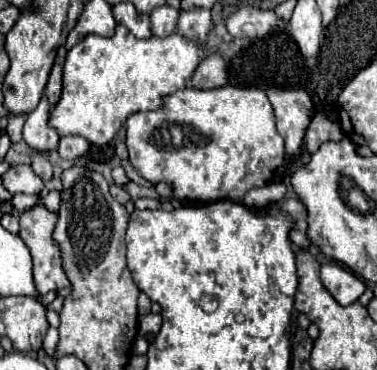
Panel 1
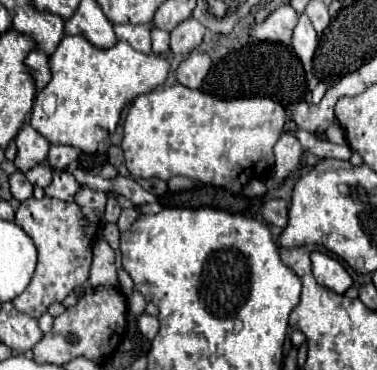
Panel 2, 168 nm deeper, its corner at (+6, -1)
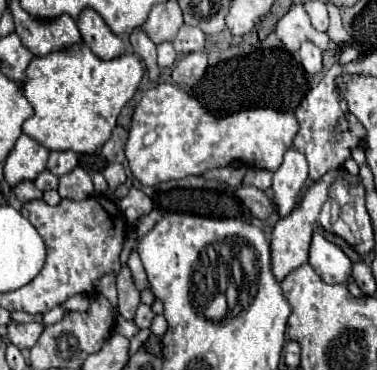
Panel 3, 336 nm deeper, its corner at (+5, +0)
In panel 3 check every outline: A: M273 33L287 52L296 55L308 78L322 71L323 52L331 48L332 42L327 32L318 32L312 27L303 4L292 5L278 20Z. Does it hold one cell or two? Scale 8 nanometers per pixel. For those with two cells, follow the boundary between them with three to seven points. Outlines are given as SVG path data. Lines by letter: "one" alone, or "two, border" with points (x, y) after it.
A: two, border (323, 51), (310, 40), (306, 40), (298, 48), (296, 54)

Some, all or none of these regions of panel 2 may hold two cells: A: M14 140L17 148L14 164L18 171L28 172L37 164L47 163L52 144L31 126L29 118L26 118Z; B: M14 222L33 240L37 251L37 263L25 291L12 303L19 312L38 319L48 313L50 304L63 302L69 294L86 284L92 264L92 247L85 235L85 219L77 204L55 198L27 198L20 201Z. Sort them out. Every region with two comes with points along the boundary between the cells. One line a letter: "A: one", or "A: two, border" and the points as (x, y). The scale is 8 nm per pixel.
A: one
B: one

